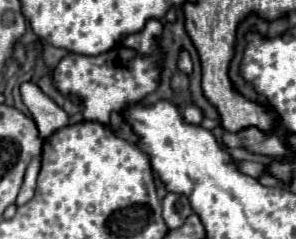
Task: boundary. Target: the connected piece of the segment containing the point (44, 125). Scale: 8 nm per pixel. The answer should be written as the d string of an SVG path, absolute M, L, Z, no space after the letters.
M33 82L21 84L21 98L31 112L41 138L47 138L55 130L67 126L69 116L47 94L43 94L41 88L37 88Z

